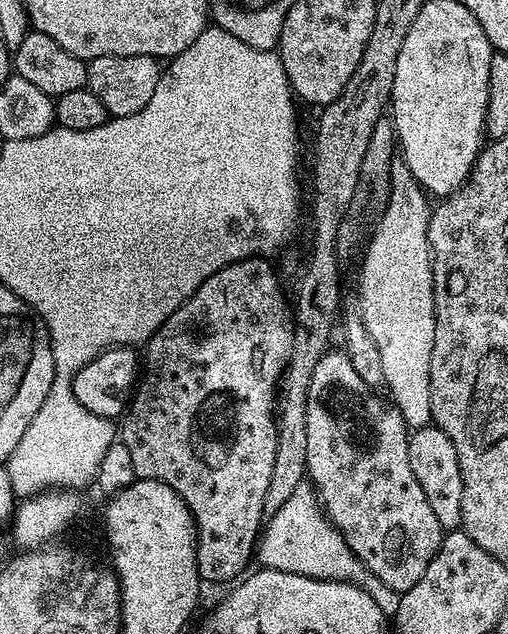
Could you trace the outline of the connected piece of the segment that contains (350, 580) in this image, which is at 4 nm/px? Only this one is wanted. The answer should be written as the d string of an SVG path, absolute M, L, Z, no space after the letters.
M308 483L300 484L291 498L275 510L273 516L264 521L259 543L255 548L255 556L260 567L271 570L283 570L287 574L303 574L303 578L319 578L320 580L346 580L348 584L358 584L371 598L379 610L383 610L386 618L396 617L401 601L401 593L391 590L391 586L383 586L375 574L365 569L365 564L347 546L343 534L330 522L320 504L317 493Z

